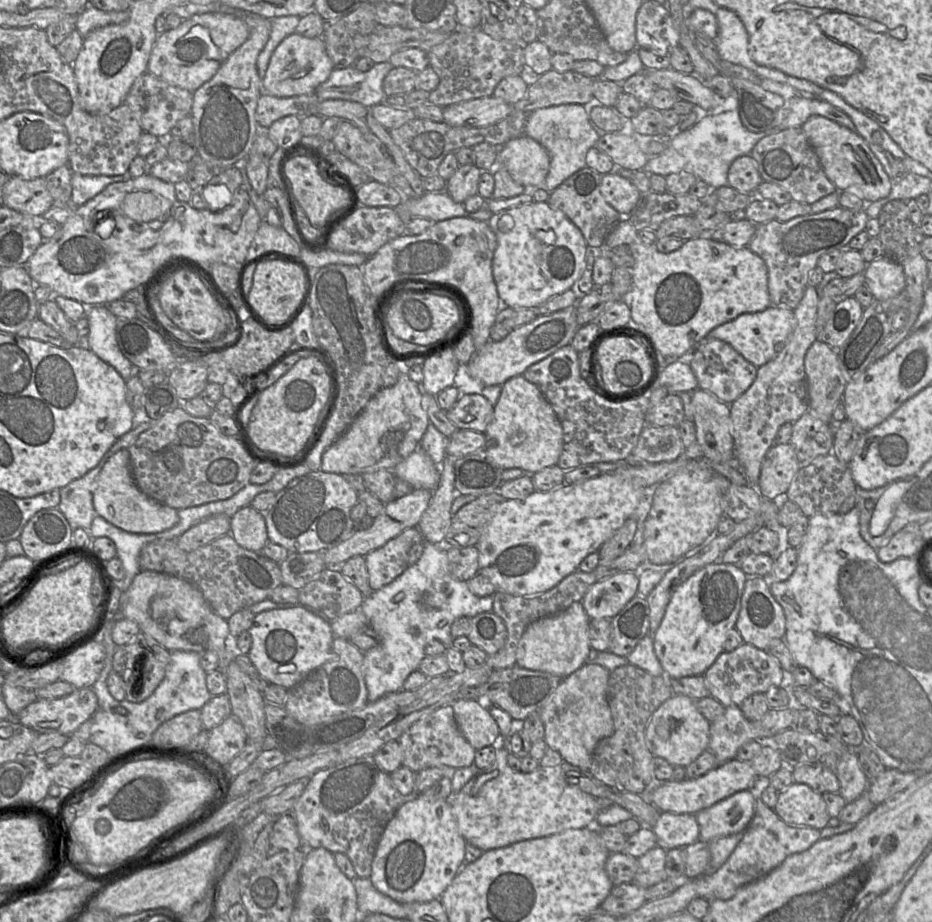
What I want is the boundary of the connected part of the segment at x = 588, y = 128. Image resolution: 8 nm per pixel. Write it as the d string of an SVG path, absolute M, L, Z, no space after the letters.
M562 104L536 109L528 115L523 135L539 142L549 153L550 167L544 182L548 192L555 190L575 172L587 167L587 152L596 146L600 138L600 132L595 129L581 104Z

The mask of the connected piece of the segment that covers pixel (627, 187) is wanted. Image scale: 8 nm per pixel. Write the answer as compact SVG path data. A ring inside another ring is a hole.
M613 172L602 176L601 193L606 202L623 217L629 216L635 210L642 197L634 184Z

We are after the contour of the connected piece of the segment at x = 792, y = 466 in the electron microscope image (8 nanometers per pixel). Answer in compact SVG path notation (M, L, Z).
M790 442L772 445L763 458L757 490L766 499L780 501L800 466L801 463Z

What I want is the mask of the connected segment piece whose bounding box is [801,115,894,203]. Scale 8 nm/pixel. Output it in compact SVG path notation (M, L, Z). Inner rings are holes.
M819 115L811 116L801 127L817 154L825 175L839 192L856 191L867 203L889 195L894 183L865 139L857 132Z

